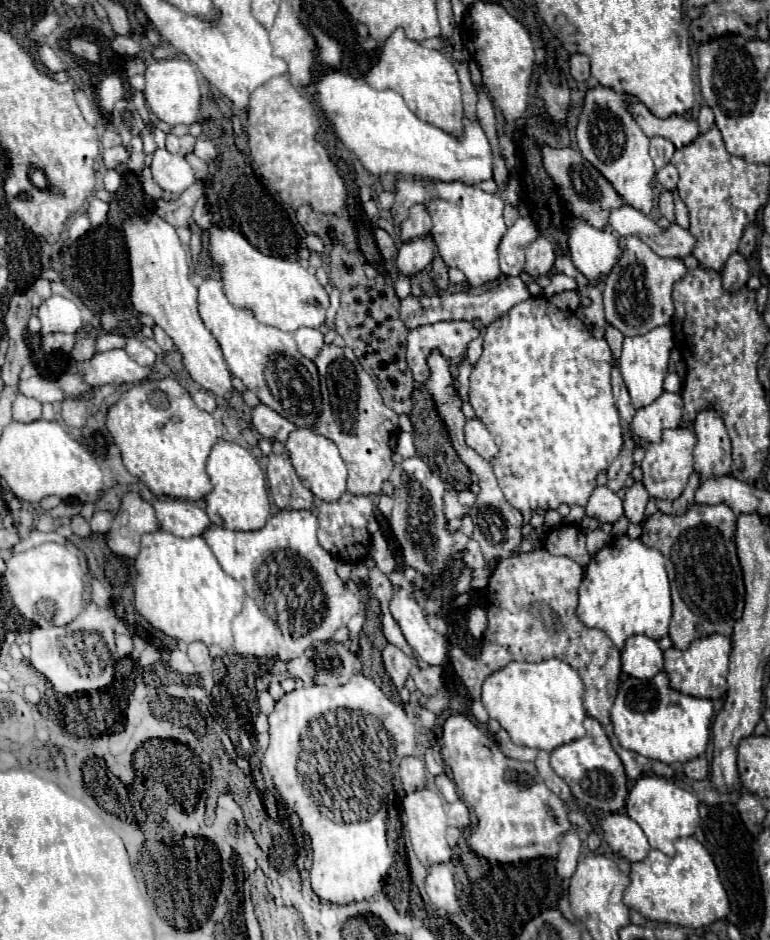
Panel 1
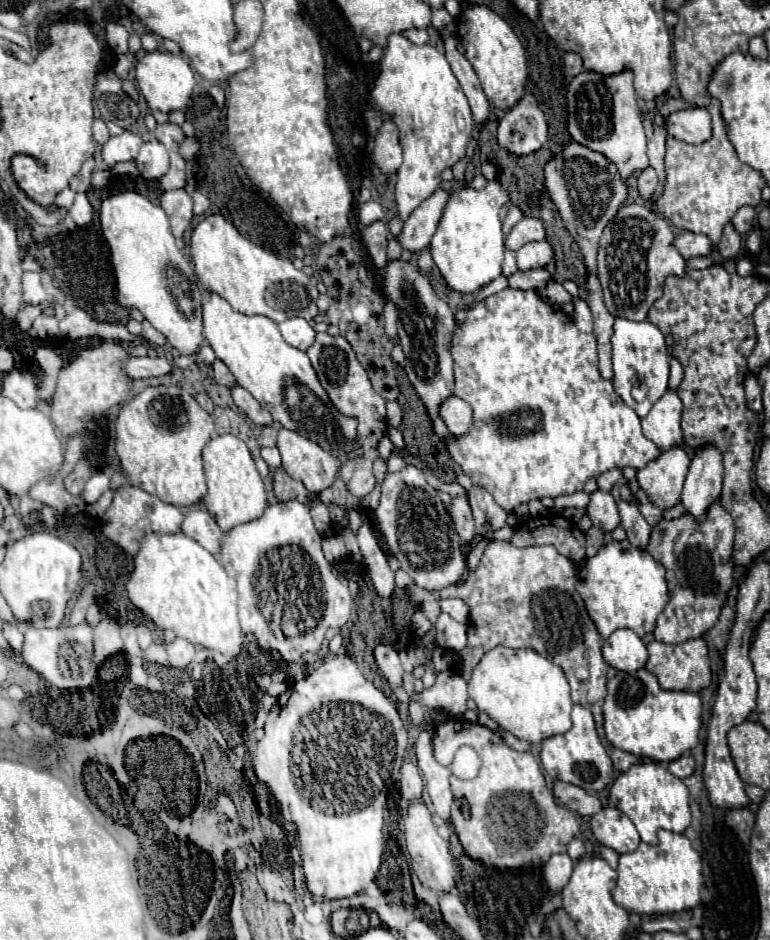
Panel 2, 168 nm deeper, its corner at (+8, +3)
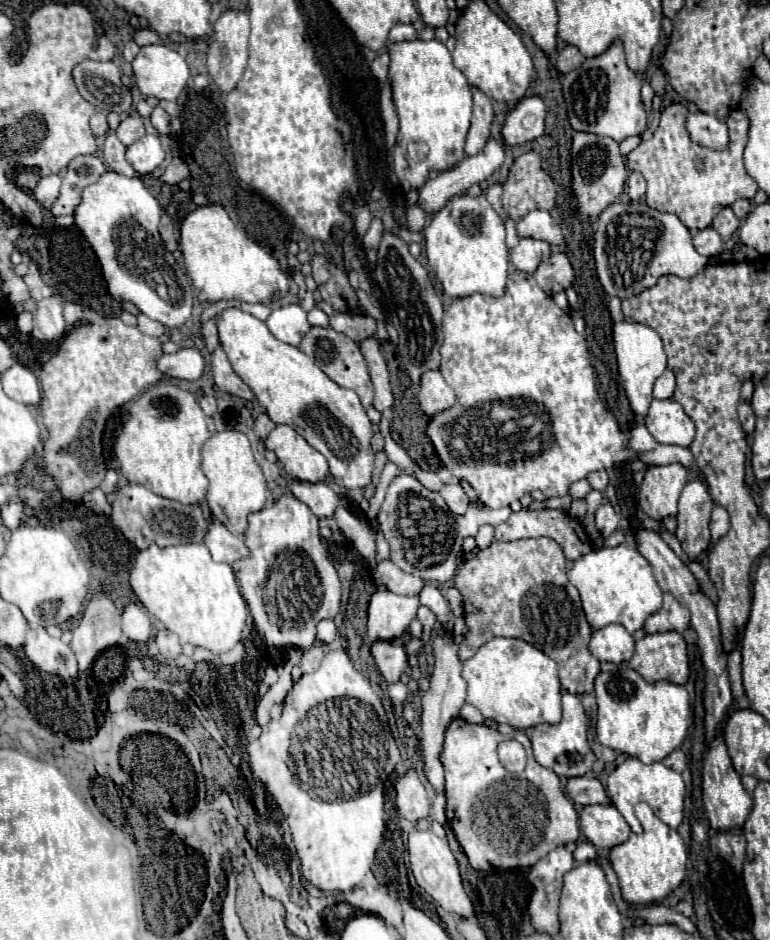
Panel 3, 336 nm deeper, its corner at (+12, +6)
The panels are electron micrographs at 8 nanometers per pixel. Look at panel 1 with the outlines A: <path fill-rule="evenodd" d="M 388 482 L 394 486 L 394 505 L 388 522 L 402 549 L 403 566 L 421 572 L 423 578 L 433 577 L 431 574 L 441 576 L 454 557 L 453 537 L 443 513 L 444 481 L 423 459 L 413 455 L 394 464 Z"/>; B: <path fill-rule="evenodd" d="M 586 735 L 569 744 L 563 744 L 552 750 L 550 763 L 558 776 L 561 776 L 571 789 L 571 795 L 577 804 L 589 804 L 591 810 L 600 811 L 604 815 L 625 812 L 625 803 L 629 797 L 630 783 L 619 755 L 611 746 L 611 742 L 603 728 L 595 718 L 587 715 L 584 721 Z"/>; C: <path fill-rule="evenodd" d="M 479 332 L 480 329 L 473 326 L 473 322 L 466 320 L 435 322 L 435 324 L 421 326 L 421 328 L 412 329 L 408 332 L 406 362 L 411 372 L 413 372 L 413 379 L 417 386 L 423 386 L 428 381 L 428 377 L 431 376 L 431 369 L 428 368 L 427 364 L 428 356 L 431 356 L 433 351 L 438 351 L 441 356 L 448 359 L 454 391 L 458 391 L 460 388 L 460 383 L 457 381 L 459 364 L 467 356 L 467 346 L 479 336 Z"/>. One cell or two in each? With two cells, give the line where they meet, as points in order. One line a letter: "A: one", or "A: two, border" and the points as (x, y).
A: one
B: one
C: one

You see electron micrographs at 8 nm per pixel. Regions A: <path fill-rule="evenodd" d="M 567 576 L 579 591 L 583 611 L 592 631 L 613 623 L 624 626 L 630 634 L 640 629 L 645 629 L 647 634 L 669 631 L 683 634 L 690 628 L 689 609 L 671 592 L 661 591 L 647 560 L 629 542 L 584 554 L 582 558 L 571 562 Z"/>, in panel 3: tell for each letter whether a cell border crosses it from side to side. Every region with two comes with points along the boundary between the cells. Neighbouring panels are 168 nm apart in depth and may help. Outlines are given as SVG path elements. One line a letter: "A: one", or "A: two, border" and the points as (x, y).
A: two, border (664, 592), (661, 605), (657, 611), (654, 611), (644, 621), (644, 628)

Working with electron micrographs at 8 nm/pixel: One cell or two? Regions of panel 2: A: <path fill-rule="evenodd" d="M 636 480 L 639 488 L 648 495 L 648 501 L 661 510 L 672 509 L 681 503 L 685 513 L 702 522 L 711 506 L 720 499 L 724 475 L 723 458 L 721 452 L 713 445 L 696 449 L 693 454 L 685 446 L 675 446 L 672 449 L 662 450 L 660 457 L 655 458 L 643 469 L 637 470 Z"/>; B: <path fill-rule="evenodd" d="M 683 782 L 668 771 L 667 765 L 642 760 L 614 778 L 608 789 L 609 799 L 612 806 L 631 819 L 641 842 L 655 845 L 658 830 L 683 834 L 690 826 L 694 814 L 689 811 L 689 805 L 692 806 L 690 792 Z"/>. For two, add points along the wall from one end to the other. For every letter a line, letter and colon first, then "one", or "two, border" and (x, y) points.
A: two, border (691, 455), (679, 498), (680, 501)
B: one

